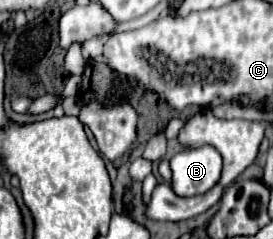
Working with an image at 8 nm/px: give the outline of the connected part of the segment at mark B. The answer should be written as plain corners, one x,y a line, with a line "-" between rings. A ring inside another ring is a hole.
211,145
183,149
171,157
171,171
171,189
177,197
205,195
221,177
221,155

